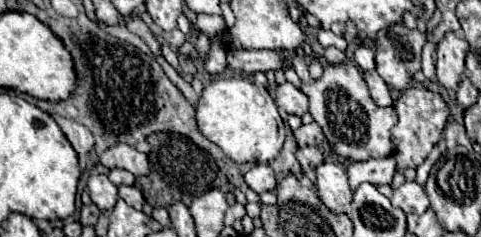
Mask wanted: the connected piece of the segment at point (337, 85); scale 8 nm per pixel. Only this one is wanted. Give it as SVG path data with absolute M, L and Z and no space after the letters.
M296 53L288 63L300 75L302 93L310 101L310 115L322 127L324 137L328 139L332 151L336 151L348 161L384 159L392 155L394 145L390 139L390 129L396 125L398 115L394 113L394 107L378 107L372 101L368 93L368 85L362 73L358 71L358 67L350 63L326 65L322 77L318 81L310 81L308 65L302 53Z

